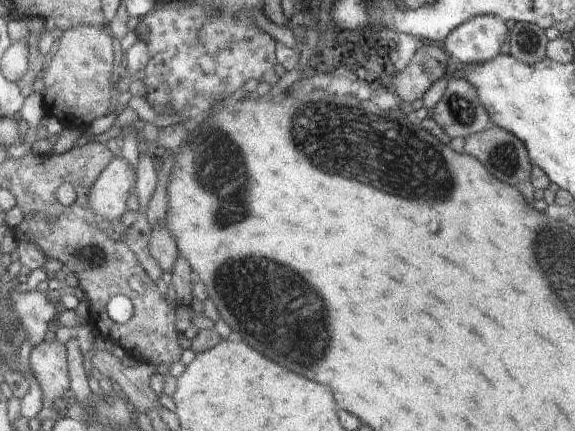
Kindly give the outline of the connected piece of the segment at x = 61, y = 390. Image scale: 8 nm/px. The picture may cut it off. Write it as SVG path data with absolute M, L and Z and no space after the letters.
M43 341L35 346L32 367L43 388L45 405L56 406L71 392L68 345L59 341Z

